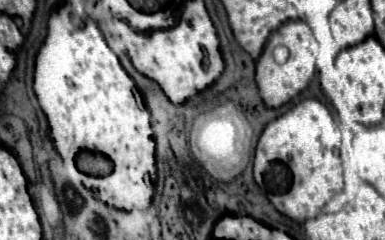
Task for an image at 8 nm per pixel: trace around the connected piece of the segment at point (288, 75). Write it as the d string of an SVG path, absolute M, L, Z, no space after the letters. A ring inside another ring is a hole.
M286 21L282 23L266 41L262 55L256 59L256 83L260 89L260 97L268 107L280 107L288 103L294 95L298 95L302 89L308 87L310 79L316 73L316 53L318 53L318 43L310 31L310 27L304 21ZM276 45L284 45L290 51L290 57L284 65L278 65L272 57L272 51Z

